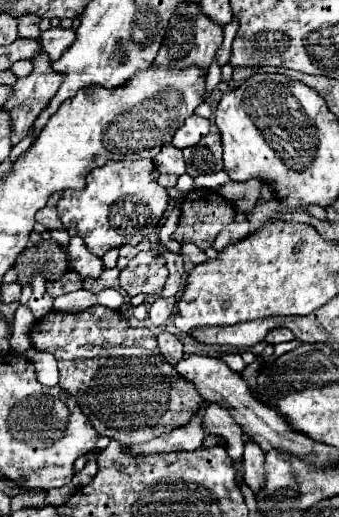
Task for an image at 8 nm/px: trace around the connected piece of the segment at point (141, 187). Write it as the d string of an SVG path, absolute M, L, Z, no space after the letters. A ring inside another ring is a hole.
M109 160L105 166L95 168L87 176L85 190L65 190L59 198L57 212L69 236L79 234L93 254L103 256L109 248L139 244L141 238L157 234L159 218L167 210L169 196L165 188L153 184L151 170L151 160Z

